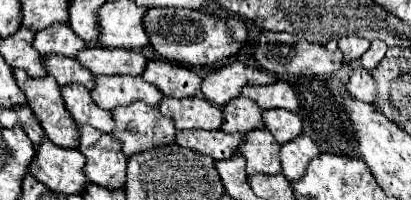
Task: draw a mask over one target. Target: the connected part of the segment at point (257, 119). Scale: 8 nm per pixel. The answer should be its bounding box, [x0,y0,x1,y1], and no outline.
[222,97,262,133]

